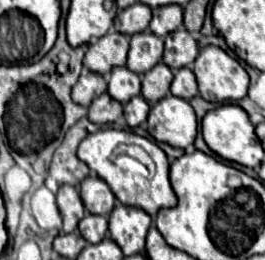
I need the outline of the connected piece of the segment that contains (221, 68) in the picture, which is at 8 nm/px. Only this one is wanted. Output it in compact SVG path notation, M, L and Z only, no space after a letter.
M207 45L193 63L193 73L203 99L213 103L239 101L247 95L249 75L241 63L229 57L223 49Z

